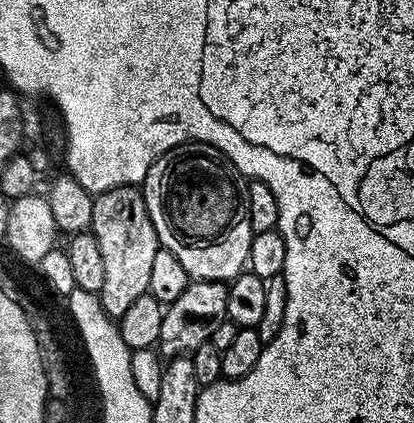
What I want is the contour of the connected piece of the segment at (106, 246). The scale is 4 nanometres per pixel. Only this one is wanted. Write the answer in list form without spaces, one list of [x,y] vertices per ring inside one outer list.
[[[135,185],[114,187],[94,197],[90,230],[101,247],[105,265],[105,285],[98,293],[108,316],[118,320],[135,298],[148,291],[151,264],[159,248],[157,231],[150,222],[143,191]]]

